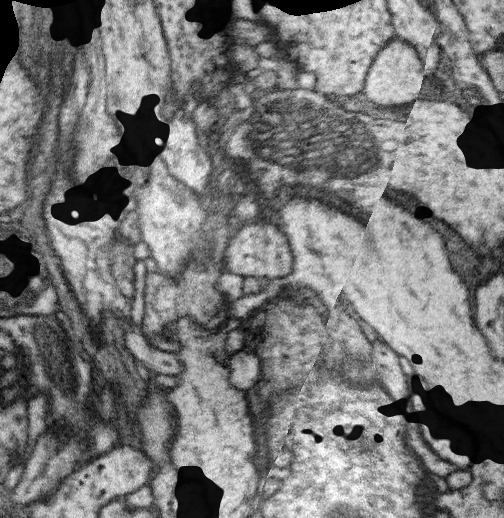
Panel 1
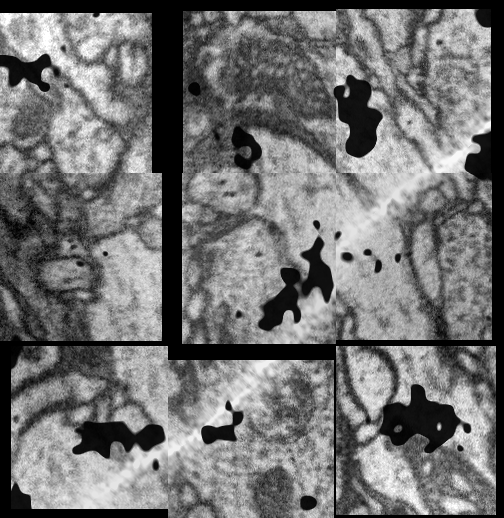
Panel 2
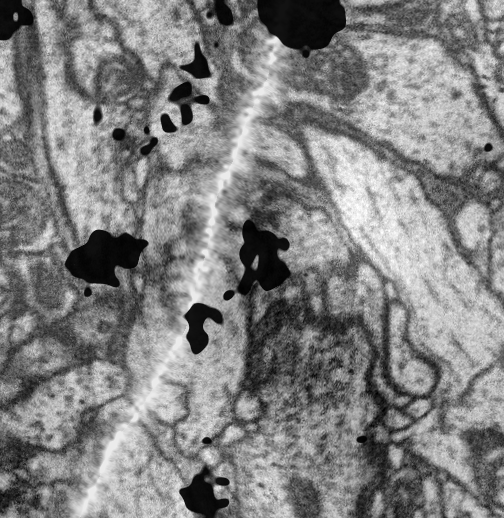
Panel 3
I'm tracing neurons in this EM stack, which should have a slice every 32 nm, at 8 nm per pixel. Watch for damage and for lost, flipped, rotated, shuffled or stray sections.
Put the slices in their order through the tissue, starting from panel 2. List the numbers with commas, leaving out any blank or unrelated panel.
2, 1, 3

